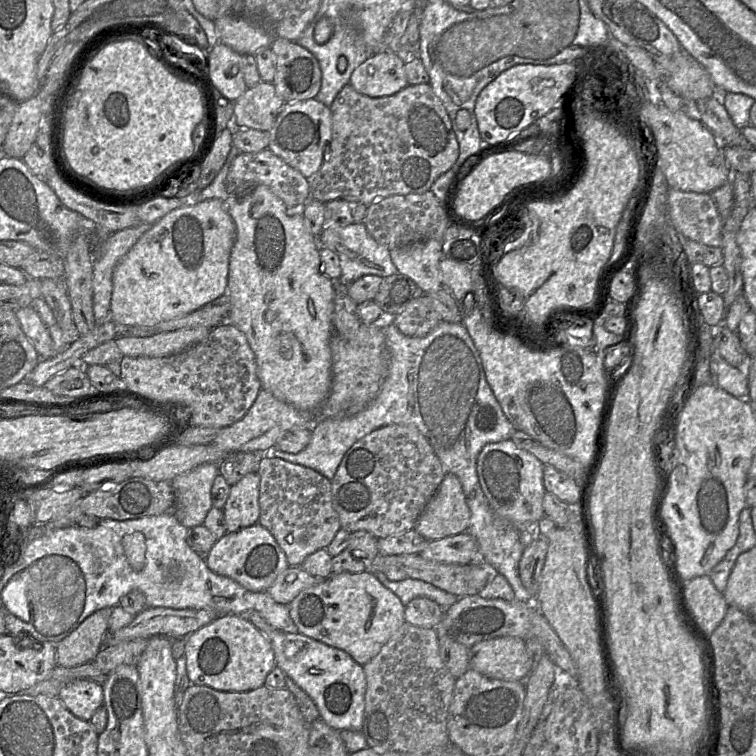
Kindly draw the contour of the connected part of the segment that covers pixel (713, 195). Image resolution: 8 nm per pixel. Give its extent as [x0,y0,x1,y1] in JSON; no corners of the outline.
[668,180,734,247]

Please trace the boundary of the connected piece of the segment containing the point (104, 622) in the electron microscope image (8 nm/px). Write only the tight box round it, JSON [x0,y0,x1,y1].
[56,608,112,667]

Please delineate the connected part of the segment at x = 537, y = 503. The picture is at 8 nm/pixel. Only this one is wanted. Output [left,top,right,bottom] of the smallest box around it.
[476,439,544,530]

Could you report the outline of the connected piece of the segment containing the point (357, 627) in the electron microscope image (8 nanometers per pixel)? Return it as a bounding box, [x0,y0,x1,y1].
[289,572,405,666]

